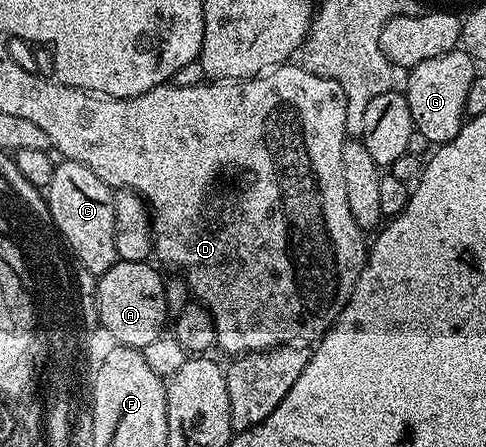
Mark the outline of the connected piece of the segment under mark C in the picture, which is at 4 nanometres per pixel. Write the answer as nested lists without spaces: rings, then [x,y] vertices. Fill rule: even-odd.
[[[72,159],[56,162],[53,181],[45,189],[48,209],[61,233],[67,234],[73,244],[73,253],[82,256],[84,269],[96,277],[105,274],[119,259],[115,244],[115,197],[112,188]]]

